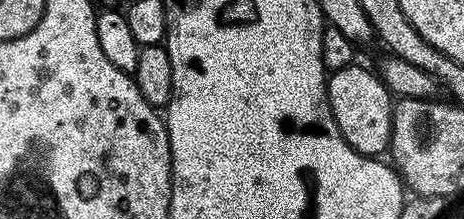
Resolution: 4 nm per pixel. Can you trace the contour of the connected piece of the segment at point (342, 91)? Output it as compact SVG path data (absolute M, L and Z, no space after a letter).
M351 65L339 71L329 72L326 92L332 109L332 117L348 145L361 155L378 157L389 148L392 125L392 96L381 78L373 70Z

